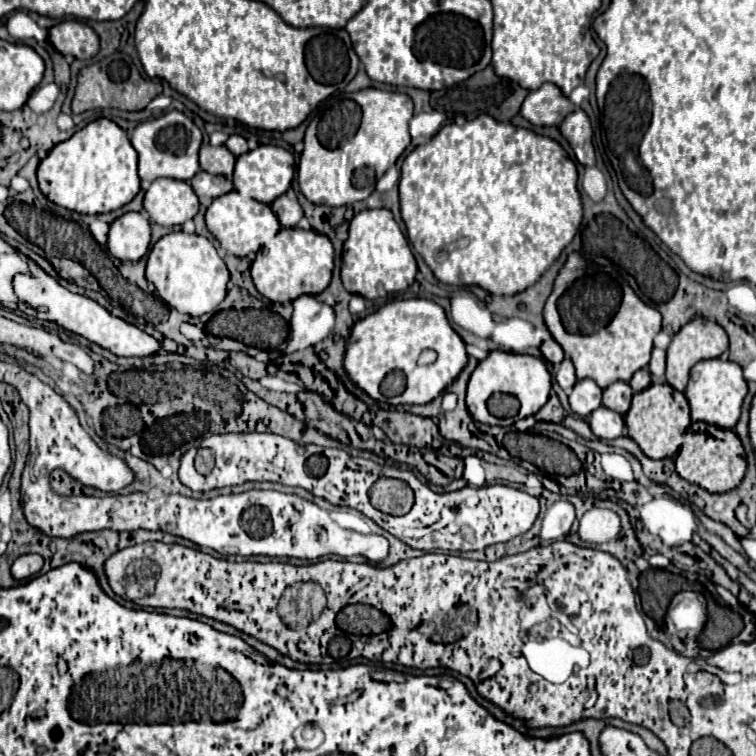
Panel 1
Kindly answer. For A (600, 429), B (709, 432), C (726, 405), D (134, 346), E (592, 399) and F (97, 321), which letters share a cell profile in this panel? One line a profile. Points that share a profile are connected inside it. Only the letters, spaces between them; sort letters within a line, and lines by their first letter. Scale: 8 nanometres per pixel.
A
B
C
D F
E

